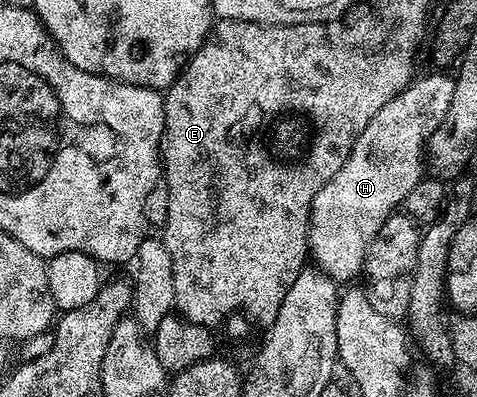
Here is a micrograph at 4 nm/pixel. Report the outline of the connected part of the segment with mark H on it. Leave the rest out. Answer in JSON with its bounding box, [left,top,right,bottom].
[309,73,455,283]

